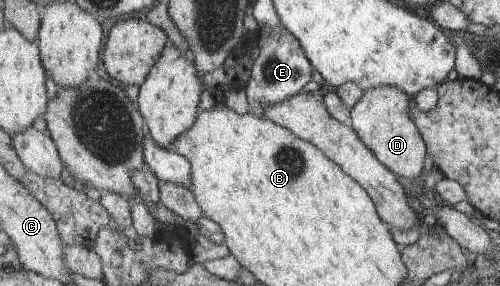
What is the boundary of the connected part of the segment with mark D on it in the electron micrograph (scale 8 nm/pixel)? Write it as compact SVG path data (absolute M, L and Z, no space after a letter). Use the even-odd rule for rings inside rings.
M377 87L365 92L352 110L352 127L358 132L362 141L395 174L411 180L420 177L420 173L424 171L426 155L429 155L427 142L411 116L412 101L413 98L399 87Z

